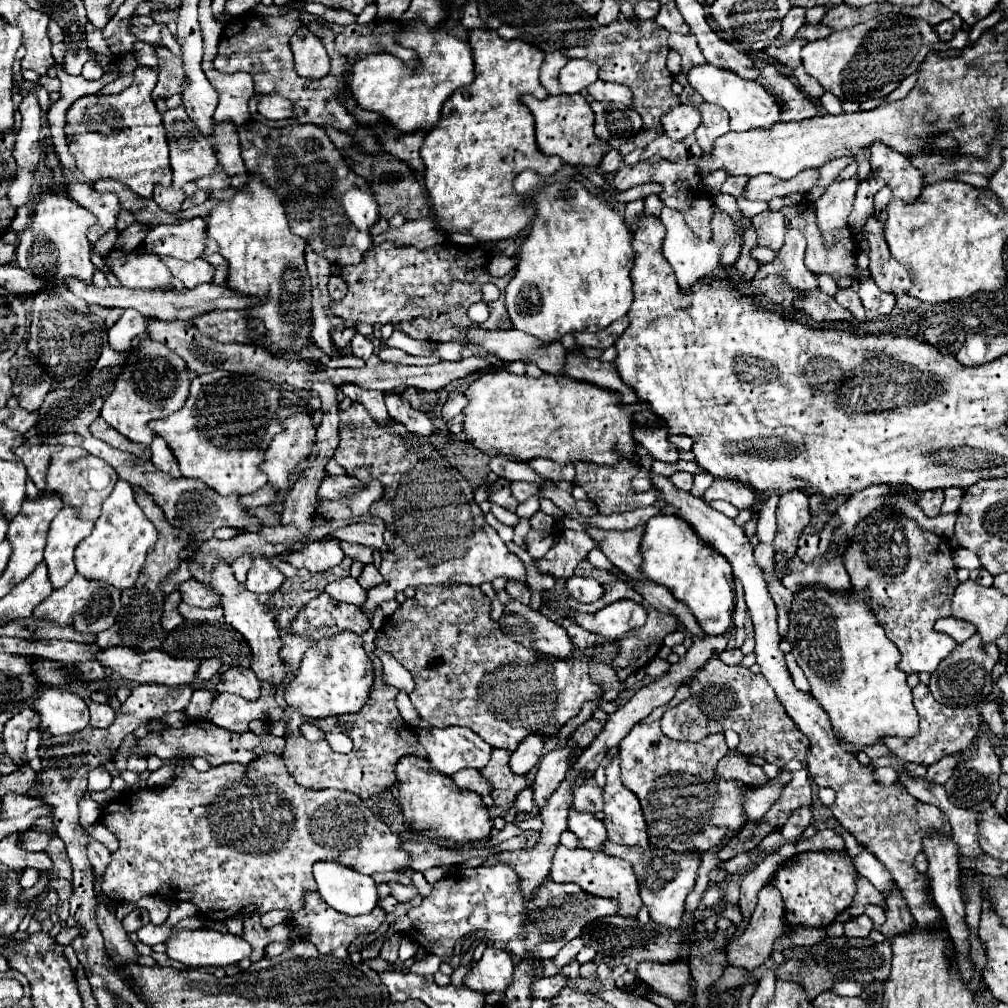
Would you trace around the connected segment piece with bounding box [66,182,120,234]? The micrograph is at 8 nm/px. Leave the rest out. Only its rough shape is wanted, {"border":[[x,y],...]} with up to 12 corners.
{"border":[[68,184],[72,200],[98,218],[102,234],[116,228],[118,196],[90,184]]}

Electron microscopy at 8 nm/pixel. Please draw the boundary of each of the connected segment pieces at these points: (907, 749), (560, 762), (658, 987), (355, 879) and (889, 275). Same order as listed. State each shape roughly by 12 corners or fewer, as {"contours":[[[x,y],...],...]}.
{"contours":[[[922,682],[912,690],[920,734],[884,744],[930,766],[966,750],[980,730],[976,707],[950,708]],[[552,750],[532,782],[534,804],[542,804],[566,778],[570,750]],[[688,956],[644,960],[636,976],[674,1002],[690,992]],[[336,862],[314,864],[318,892],[348,916],[376,908],[370,876]],[[872,216],[864,234],[870,242],[870,272],[896,306],[916,310],[908,296],[910,276],[898,264]]]}

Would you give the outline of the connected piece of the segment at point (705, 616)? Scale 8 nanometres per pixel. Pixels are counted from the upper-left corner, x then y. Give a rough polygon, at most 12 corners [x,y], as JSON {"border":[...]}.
{"border":[[686,520],[646,522],[648,580],[706,634],[732,628],[732,568]]}

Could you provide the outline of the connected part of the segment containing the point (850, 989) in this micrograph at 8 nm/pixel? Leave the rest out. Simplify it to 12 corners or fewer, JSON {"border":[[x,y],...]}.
{"border":[[838,982],[832,988],[840,996],[860,996],[858,982]]}

